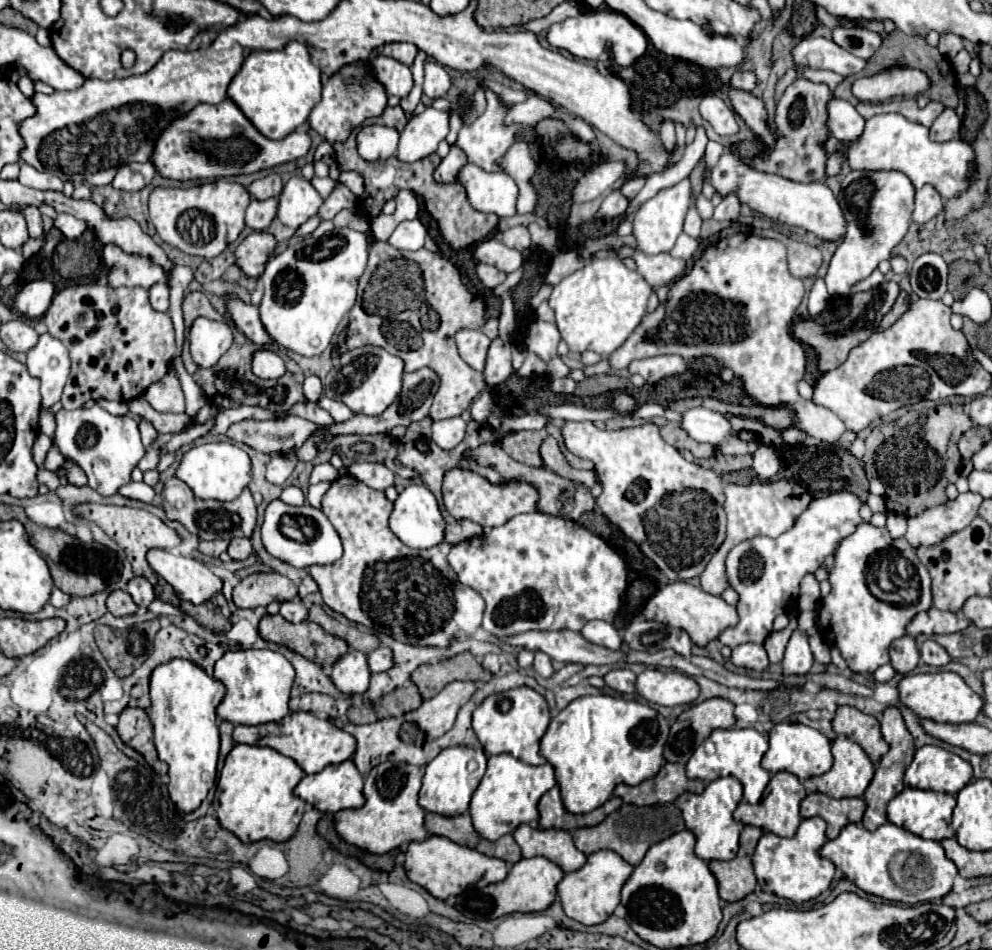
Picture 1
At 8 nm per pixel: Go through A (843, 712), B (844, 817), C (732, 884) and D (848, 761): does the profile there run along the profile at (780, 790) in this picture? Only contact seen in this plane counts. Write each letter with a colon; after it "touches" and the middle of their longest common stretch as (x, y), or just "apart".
A: apart
B: touches (799, 806)
C: touches (755, 825)
D: touches (804, 787)

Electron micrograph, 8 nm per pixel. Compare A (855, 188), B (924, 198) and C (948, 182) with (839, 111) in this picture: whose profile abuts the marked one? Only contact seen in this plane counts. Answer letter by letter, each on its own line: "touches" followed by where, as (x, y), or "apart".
A: apart
B: apart
C: touches (861, 135)

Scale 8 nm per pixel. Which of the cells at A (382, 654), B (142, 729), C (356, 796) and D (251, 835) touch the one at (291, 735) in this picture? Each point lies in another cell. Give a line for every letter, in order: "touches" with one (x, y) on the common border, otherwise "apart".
A: apart
B: apart
C: touches (328, 765)
D: touches (277, 751)

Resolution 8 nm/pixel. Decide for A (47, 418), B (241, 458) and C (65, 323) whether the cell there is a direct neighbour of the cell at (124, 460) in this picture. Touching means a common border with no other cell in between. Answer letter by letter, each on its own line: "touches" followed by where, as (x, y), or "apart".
A: touches (56, 423)
B: apart
C: touches (70, 409)

